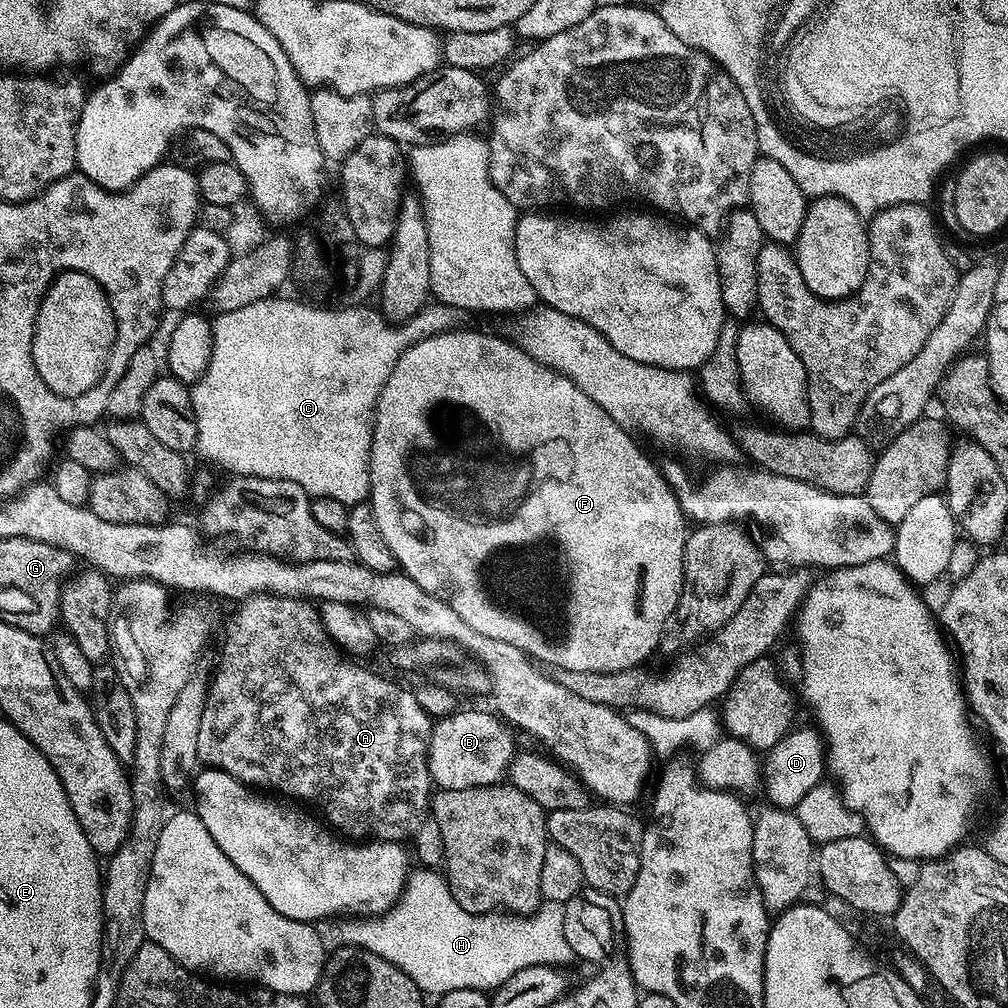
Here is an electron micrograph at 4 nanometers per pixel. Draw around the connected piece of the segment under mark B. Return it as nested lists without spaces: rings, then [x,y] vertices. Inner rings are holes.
[[[457,710],[451,712],[448,716],[439,717],[433,723],[432,734],[426,740],[426,772],[431,783],[437,789],[470,790],[474,786],[498,784],[505,779],[508,763],[512,760],[518,745],[512,741],[511,734],[513,735],[513,733],[501,720],[501,717],[491,711],[488,712],[463,712],[463,710]]]

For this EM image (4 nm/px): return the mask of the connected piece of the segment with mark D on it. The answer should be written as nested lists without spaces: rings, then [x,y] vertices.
[[[793,727],[762,756],[762,786],[773,809],[794,810],[825,779],[826,750],[815,727]]]

